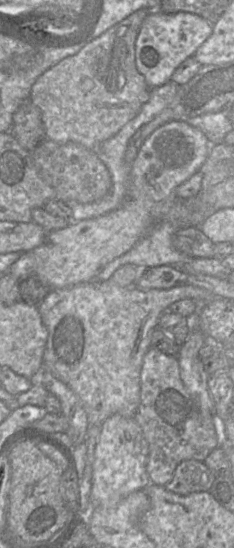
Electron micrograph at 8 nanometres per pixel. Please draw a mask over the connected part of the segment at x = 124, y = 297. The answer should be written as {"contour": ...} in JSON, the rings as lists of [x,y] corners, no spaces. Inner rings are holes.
{"contour":[[[107,280],[91,281],[65,289],[51,289],[39,306],[42,321],[48,330],[43,367],[76,393],[90,425],[102,425],[114,414],[135,418],[140,404],[143,357],[151,348],[151,334],[158,327],[160,316],[176,301],[192,299],[202,304],[212,297],[216,296],[189,283],[167,290],[142,290],[135,285],[121,287]]]}

